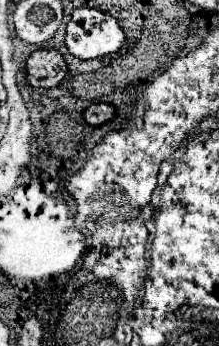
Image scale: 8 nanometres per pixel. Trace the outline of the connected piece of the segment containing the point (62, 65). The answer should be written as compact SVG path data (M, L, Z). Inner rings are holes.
M38 49L28 57L26 71L28 71L28 83L32 87L54 89L64 81L68 73L68 65L60 51Z

